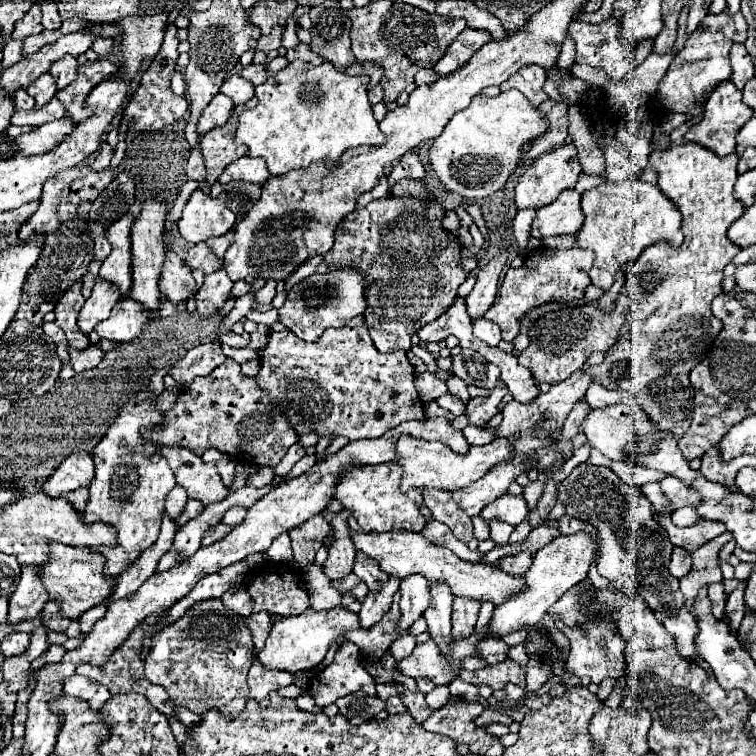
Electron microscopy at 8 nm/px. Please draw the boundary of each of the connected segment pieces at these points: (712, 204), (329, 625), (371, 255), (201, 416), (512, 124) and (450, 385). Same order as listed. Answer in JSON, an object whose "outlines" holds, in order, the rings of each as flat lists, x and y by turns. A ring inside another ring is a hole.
{"outlines":[[[673,143,667,149,657,149,649,155,649,165,657,171,659,189,679,207,683,215,681,231,685,235,681,247,669,247,669,243,651,243,645,247,645,253,639,255,637,261,627,265,627,281,625,293,633,297,633,287,639,289,637,309,627,315,627,321,621,329,619,339,607,351,605,361,587,367,585,373,593,379,593,383,601,383,601,379,621,379,619,387,633,393,643,411,659,425,667,427,673,435,683,435,683,431,691,423,693,413,693,391,689,385,689,371,699,365,705,357,705,349,709,351,713,339,719,335,723,323,711,313,711,301,721,293,723,267,733,261,733,257,741,251,727,237,727,227,737,221,745,207,733,195,733,185,737,181,737,153,727,157,713,155,707,147,699,143]],[[309,607,301,615,285,617,277,621,265,641,265,647,257,655,257,659,269,669,281,669,289,673,295,673,299,669,313,669,315,665,323,661,325,653,329,651,329,647,339,635,347,631,355,631,355,629,361,629,359,615,345,607,335,607,329,611,315,611]],[[383,197,377,201,371,201,367,207,357,209,349,213,341,225,335,231,335,245,331,251,325,255,317,255,307,259,287,281,287,289,293,287,295,283,303,281,305,277,313,273,329,273,331,267,351,267,355,265,357,269,363,269,367,275,395,275,395,281,377,281,369,287,367,291,367,311,363,313,371,331,371,339,375,347,383,353,393,351,393,349,409,349,409,339,413,331,419,331,425,323,437,319,455,299,457,287,467,279,467,273,457,265,461,257,461,247,457,243,449,243,447,231,441,227,445,209,439,207,437,203,427,205,421,203,415,197]],[[227,359,217,371,213,371,205,377,196,377,187,387,179,393,173,409,163,413,163,423,155,425,153,429,143,429,141,431,143,439,151,439,161,445,179,445,191,449,195,455,203,455,207,449,217,449,223,451,239,461,251,461,255,467,275,467,281,457,287,453,287,449,297,441,295,431,289,427,289,421,271,405,267,395,259,389,253,377,245,377,241,373,239,363,233,359]],[[517,89,503,91,497,97,475,95,471,105,445,125,443,133,429,147,429,163,439,181,453,193,467,199,483,199,499,191,517,167,521,147,545,133,547,125,537,107,529,105]],[[451,377,451,379,447,381,447,389,449,389,451,395,459,397,463,403,469,403,469,401,471,401,471,395,469,395,467,385,465,385,463,379,459,379,459,377]]]}

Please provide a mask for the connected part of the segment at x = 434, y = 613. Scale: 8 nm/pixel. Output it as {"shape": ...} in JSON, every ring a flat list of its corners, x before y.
{"shape":[[431,583,431,605,425,611,425,621,429,625,431,637,439,643,441,651,447,651,449,639,451,639,451,605,453,605,453,593,445,583]]}

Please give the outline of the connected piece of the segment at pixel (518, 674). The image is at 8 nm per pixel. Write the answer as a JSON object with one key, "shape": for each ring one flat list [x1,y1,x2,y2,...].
{"shape":[[507,659,499,665,489,665,481,671,461,671,459,677,467,683,473,683,473,685,489,685,493,687,495,691,497,689,503,689,507,683,515,683,519,687,525,687,525,669,519,667,515,661]]}

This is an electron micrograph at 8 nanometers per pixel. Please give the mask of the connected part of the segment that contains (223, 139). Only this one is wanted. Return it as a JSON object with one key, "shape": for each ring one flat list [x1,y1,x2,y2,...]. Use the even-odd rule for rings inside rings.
{"shape":[[249,99,245,105,235,105,229,121,217,129,211,129,207,135,201,137,201,153,205,157,205,169,207,169,207,183,213,185,217,177,223,173,223,169,233,163,235,159,247,155,245,145,237,145,233,141,235,129,237,129,237,119,243,109,251,109,257,105,257,99]]}

